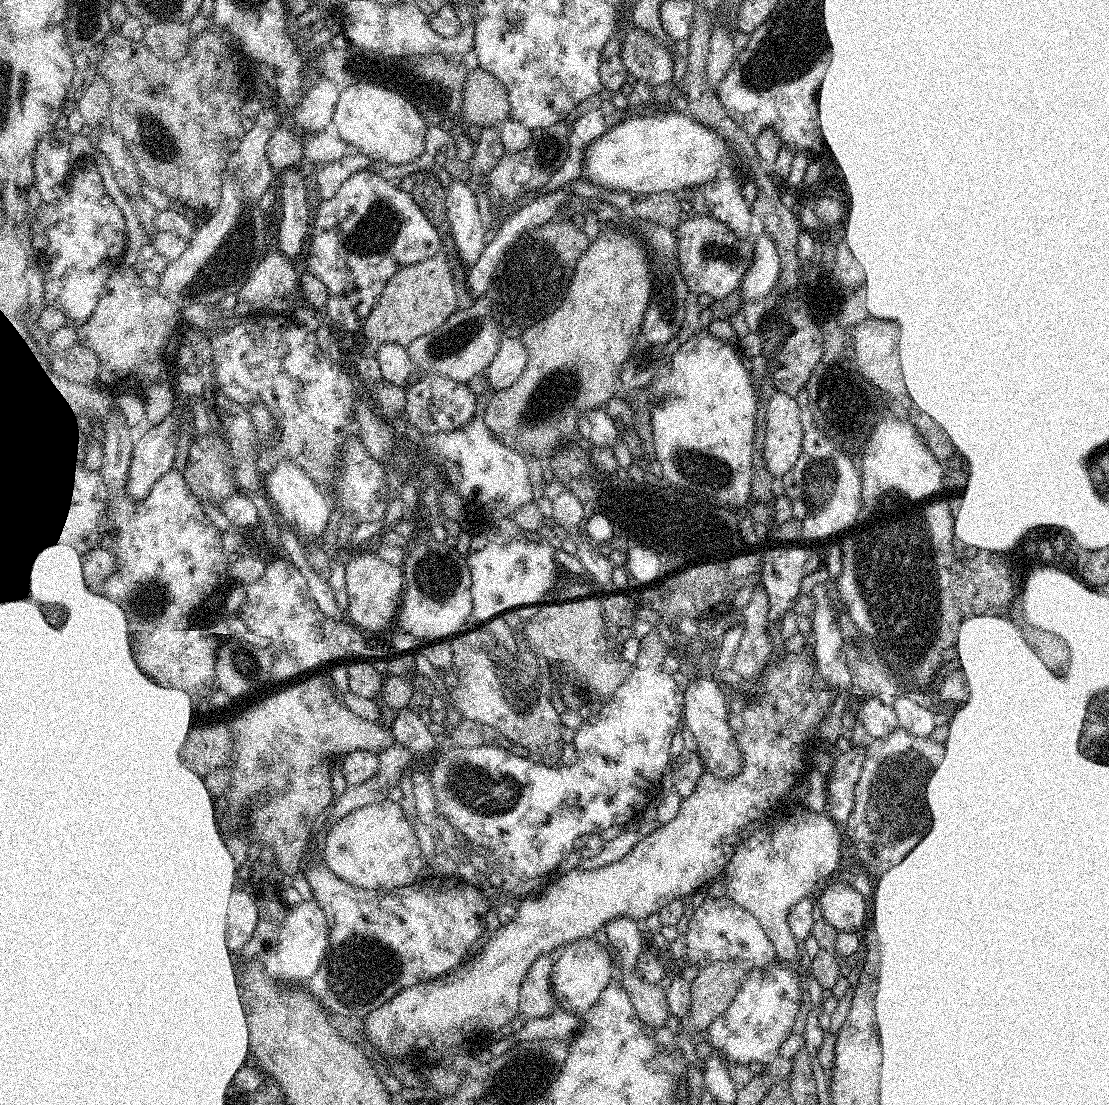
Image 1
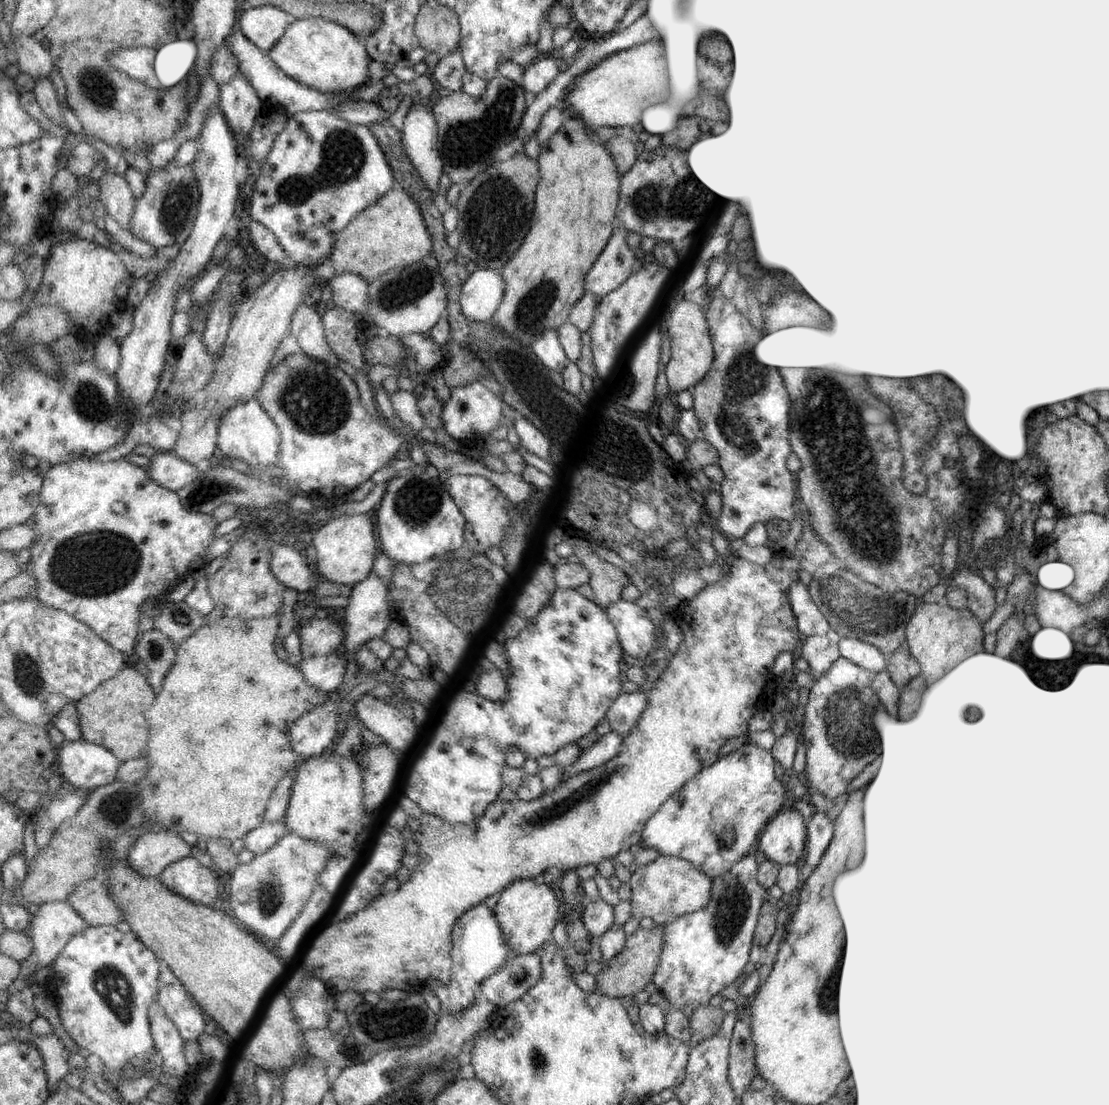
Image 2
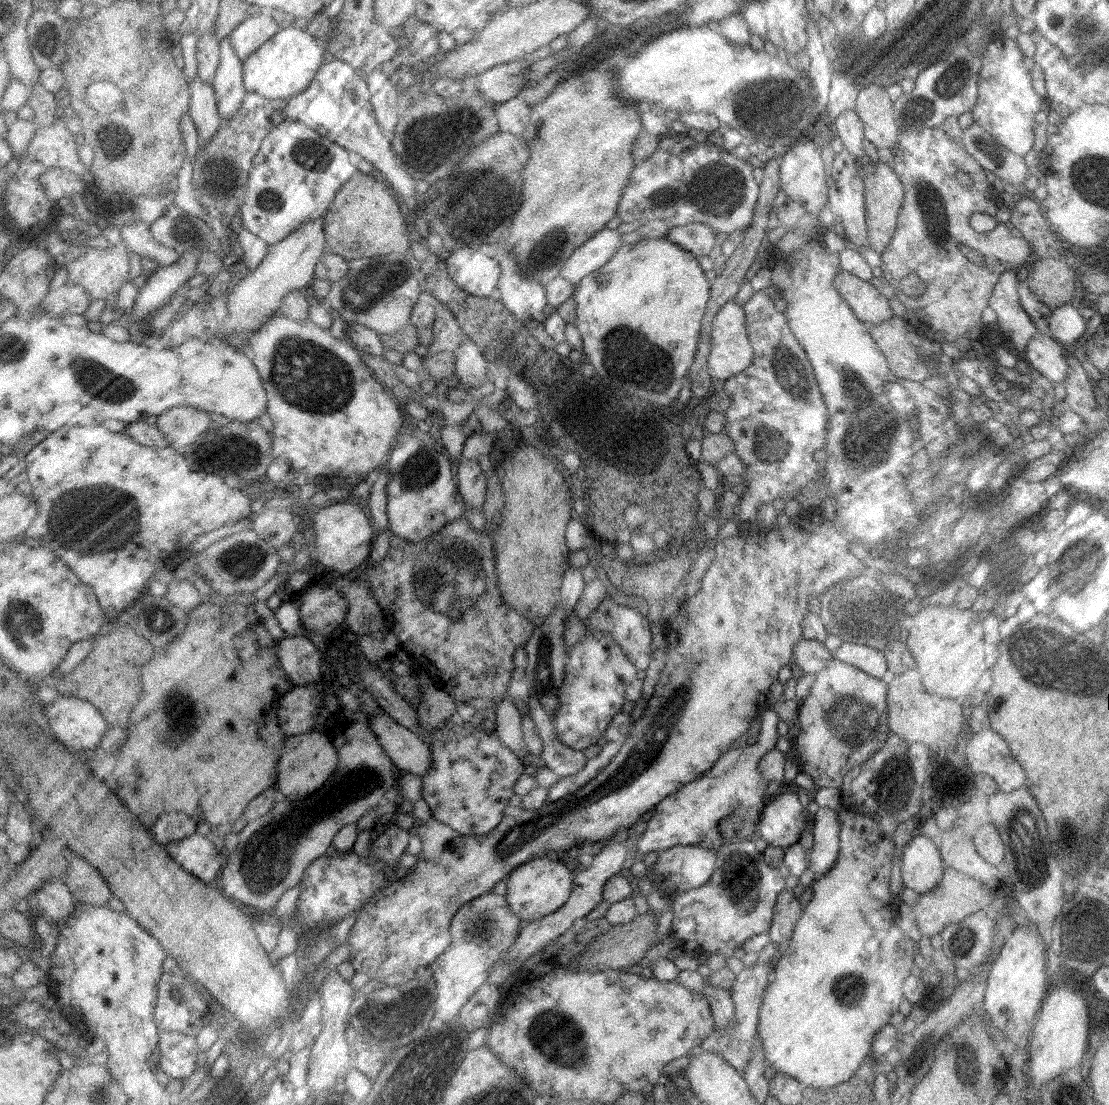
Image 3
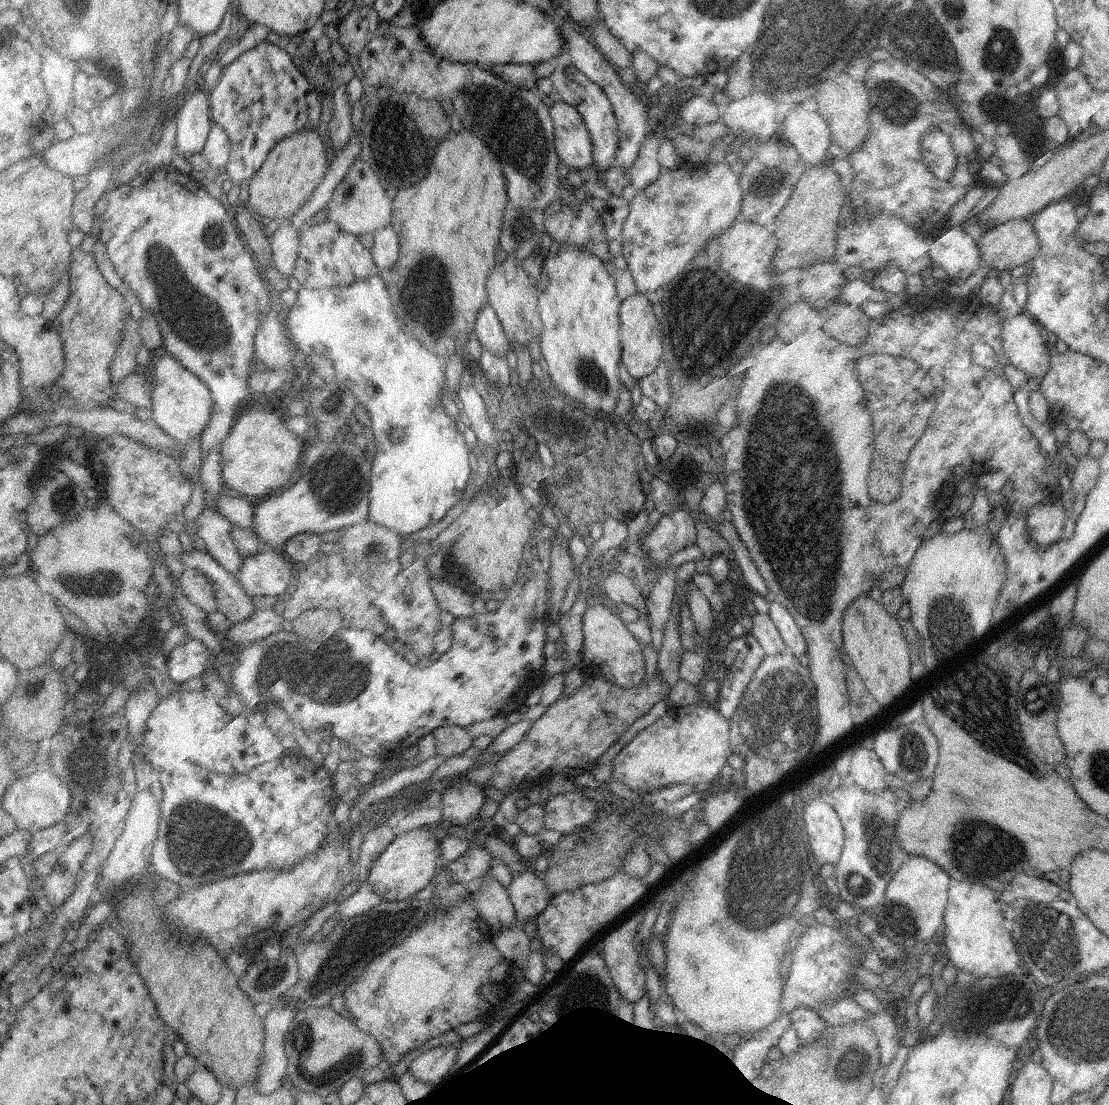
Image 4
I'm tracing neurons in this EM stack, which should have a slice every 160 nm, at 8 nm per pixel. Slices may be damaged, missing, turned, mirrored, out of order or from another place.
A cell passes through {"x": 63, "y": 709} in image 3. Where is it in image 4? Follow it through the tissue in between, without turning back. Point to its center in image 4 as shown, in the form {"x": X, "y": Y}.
{"x": 0, "y": 680}

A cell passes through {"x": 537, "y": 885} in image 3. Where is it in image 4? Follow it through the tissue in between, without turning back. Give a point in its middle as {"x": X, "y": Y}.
{"x": 407, "y": 867}

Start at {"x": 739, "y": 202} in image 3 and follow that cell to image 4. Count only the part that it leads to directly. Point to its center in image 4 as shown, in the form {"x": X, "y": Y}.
{"x": 575, "y": 145}

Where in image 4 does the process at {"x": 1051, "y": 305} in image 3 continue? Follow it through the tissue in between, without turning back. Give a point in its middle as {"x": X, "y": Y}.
{"x": 1011, "y": 244}

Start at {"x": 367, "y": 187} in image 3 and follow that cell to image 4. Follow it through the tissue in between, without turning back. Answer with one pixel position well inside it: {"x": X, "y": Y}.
{"x": 295, "y": 167}

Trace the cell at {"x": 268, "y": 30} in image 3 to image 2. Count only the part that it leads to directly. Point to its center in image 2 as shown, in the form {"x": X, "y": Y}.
{"x": 265, "y": 27}

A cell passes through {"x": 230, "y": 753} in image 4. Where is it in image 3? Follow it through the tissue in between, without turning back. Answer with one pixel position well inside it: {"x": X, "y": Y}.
{"x": 309, "y": 761}

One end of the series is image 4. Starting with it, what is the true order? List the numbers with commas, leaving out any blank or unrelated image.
4, 1, 2, 3

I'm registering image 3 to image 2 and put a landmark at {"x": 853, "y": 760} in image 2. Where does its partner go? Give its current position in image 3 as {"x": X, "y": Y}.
{"x": 851, "y": 759}

